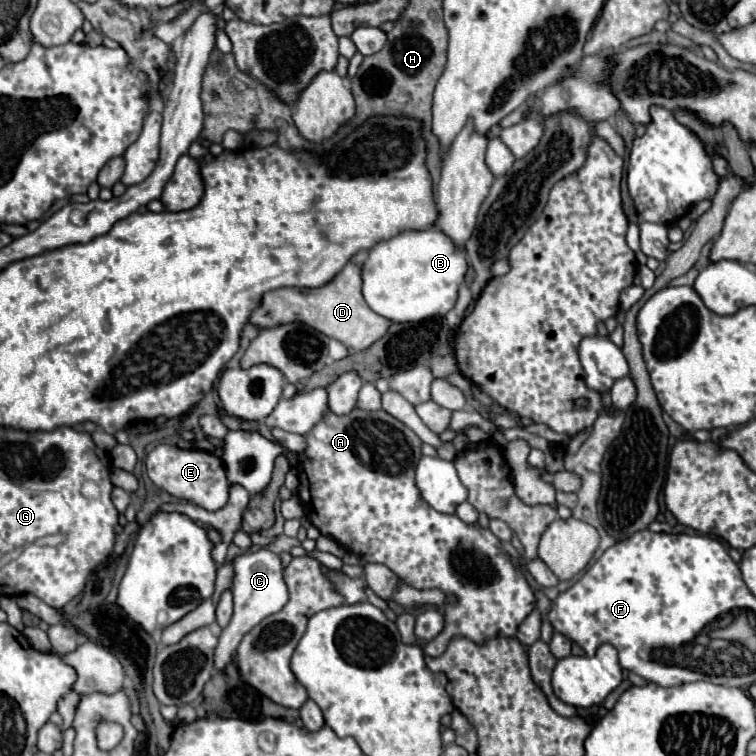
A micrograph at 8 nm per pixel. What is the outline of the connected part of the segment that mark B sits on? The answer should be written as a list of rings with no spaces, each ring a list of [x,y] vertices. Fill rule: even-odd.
[[[433,228],[427,230],[407,230],[389,240],[377,242],[367,262],[363,264],[363,296],[369,308],[393,322],[421,322],[433,316],[445,316],[457,302],[459,286],[463,284],[467,274],[467,252],[465,248],[457,248],[455,242]]]

